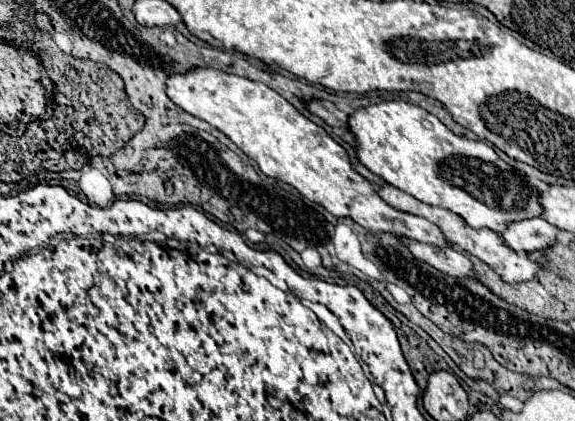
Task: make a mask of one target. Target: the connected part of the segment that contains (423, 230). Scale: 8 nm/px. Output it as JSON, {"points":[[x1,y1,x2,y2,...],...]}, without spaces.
{"points":[[193,69,185,75,169,77,167,95,187,113,225,133,267,177,289,183,303,197,323,205,335,217,351,217,373,233,391,233,399,239,407,237,441,249,449,247,449,241,435,223,387,205,375,185,353,169,347,151,333,141,323,127,301,115,265,83,229,75,219,69]]}

